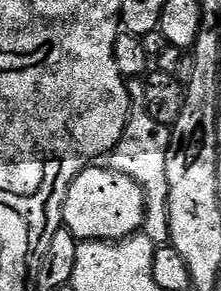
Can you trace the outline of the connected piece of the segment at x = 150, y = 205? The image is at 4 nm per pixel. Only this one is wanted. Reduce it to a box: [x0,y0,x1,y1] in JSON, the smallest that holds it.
[109,108,171,247]

